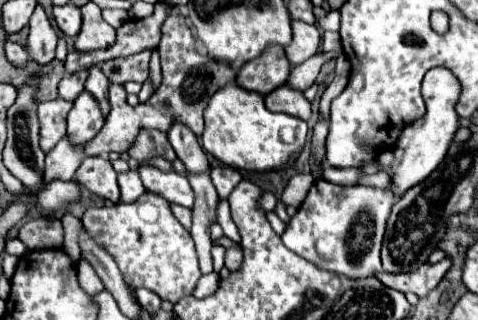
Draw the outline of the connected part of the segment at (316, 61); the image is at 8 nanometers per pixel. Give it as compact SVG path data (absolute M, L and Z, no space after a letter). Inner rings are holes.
M331 51L331 53L317 53L313 55L311 59L307 59L305 63L301 65L295 65L289 79L287 79L287 85L297 89L297 91L305 91L309 89L317 77L319 77L319 71L321 71L321 65L329 59L329 57L337 57L341 51Z

